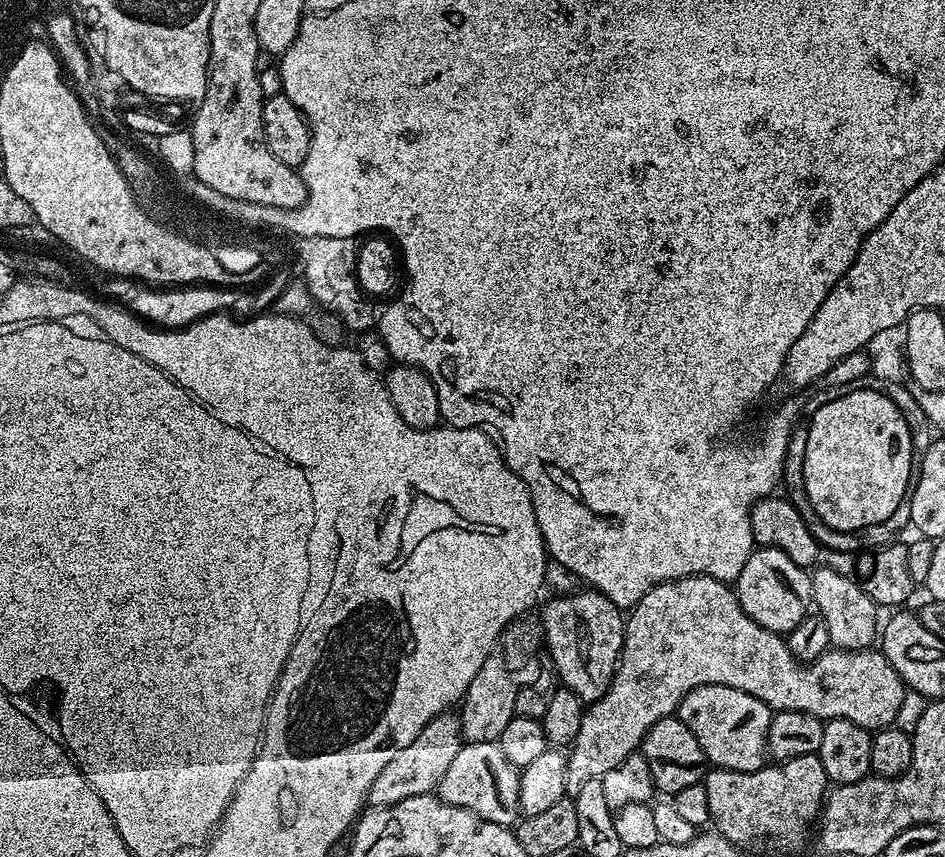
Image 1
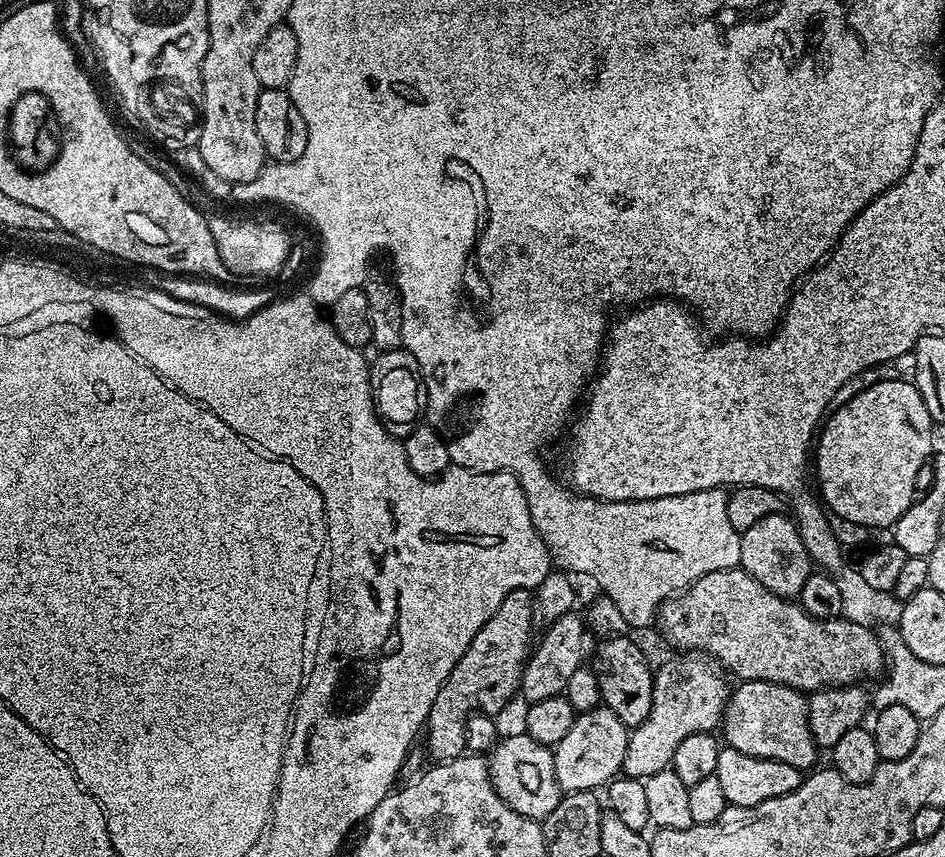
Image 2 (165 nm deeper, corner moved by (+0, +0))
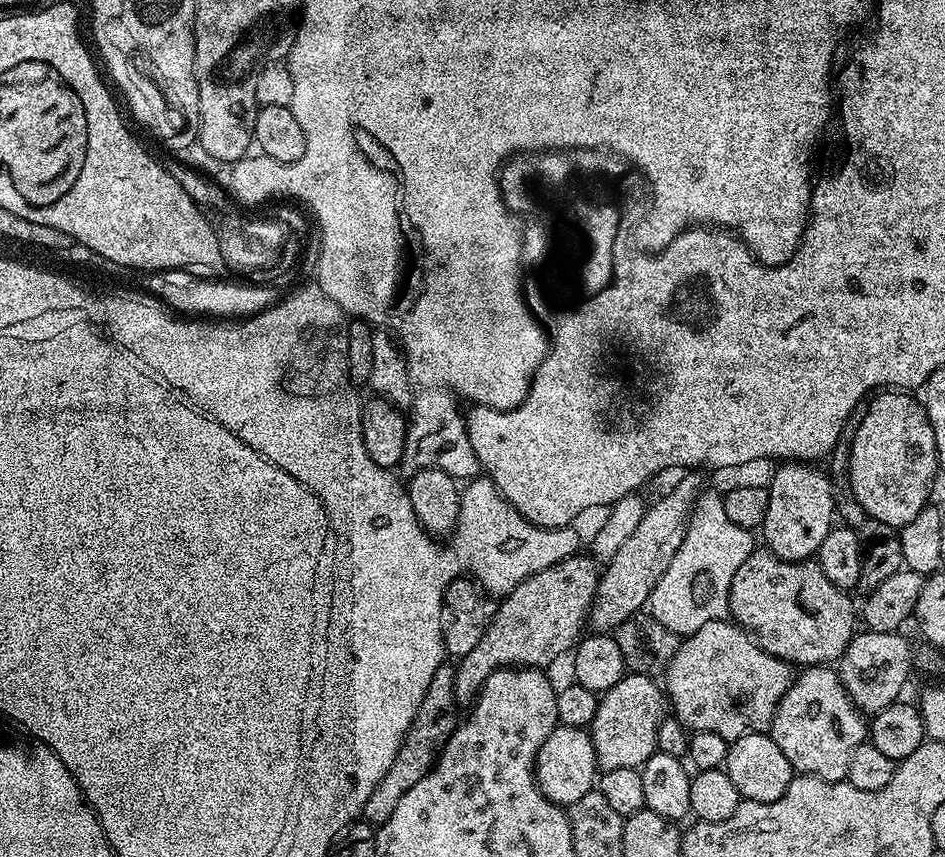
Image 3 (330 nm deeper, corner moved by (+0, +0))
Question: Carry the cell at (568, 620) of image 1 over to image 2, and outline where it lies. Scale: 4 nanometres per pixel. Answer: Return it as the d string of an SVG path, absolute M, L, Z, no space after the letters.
M627 635L614 636L603 641L604 644L596 652L594 671L600 687L600 699L603 707L609 708L625 724L629 730L636 728L652 709L652 682L654 679L653 665L648 665L644 652L628 640Z

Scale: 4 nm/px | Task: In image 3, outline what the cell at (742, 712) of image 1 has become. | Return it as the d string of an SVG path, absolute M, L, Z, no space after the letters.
M808 666L804 672L793 679L792 685L780 699L778 710L772 719L770 735L778 746L782 746L782 754L790 758L790 766L800 774L814 774L823 780L847 781L850 770L850 758L854 750L866 740L866 716L853 704L847 690L842 686L840 673L832 666Z

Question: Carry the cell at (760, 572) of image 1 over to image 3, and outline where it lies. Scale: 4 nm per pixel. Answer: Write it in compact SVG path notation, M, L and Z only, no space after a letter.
M784 462L767 485L768 505L762 525L767 551L783 560L811 560L819 553L822 538L834 526L838 496L832 493L832 480L812 462Z

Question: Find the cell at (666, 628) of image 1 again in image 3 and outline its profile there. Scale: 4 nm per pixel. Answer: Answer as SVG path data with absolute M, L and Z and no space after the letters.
M753 550L734 574L728 611L760 647L778 659L793 666L828 666L844 655L858 628L858 608L848 596L822 574L815 559L783 560L773 552Z

